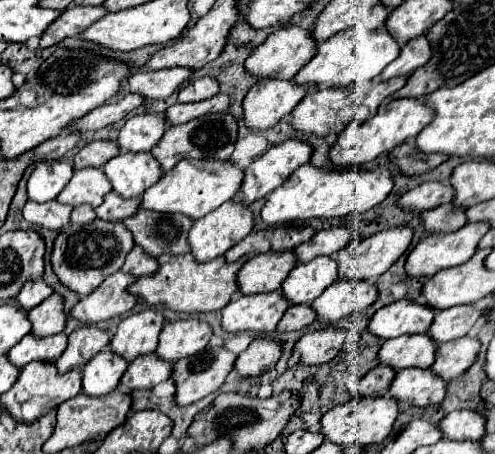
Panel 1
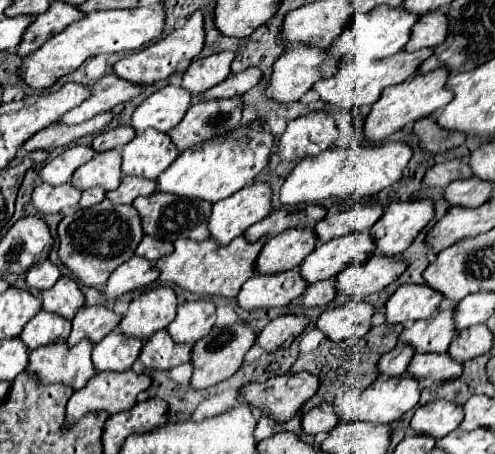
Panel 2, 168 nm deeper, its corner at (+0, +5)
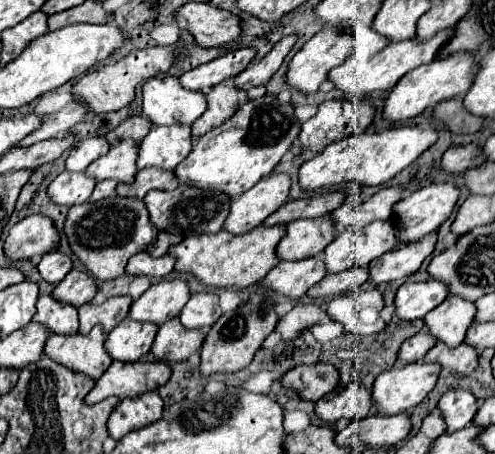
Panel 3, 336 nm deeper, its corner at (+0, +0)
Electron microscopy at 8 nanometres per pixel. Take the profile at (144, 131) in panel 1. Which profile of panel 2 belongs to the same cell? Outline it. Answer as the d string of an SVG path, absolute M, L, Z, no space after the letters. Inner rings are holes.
M174 84L164 86L134 110L130 126L136 130L136 134L142 134L148 128L168 132L182 120L190 108L190 100L192 94L188 94L184 88Z

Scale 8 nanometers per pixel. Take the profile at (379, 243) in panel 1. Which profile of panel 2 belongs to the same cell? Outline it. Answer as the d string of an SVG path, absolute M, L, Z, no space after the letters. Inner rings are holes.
M430 200L390 204L382 218L370 228L378 254L382 256L402 254L418 236L418 232L432 220L432 216L434 212Z

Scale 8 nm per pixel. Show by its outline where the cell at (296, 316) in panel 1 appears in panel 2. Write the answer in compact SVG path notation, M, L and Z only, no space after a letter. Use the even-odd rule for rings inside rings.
M334 278L310 284L302 296L298 296L292 306L302 306L302 308L324 308L328 306L336 296L336 284Z

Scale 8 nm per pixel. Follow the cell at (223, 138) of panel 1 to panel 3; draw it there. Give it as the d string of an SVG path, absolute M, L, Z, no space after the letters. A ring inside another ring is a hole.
M218 83L206 91L206 99L208 109L192 125L194 137L204 135L214 127L218 127L220 123L224 123L226 119L230 119L234 111L238 111L246 103L248 95L246 91L234 87L232 83Z

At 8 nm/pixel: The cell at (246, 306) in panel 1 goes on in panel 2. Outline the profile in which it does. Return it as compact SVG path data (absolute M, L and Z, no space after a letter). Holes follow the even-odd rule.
M298 268L288 270L286 274L254 274L252 280L248 280L236 302L242 310L254 312L258 308L284 308L290 304L290 300L298 298L306 290L306 280L300 276Z

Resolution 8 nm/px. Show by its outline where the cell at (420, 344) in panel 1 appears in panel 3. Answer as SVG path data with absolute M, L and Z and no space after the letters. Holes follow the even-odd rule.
M450 295L434 311L430 311L424 321L438 341L446 343L448 347L456 347L464 341L464 335L472 325L474 315L476 307L472 301Z

